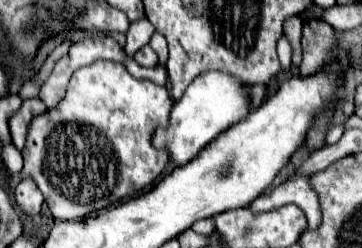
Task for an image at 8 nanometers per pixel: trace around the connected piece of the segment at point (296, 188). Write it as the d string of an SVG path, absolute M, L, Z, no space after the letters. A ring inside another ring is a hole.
M300 176L300 178L292 178L284 184L280 184L270 196L260 196L256 198L250 206L252 210L274 210L280 208L284 204L296 204L304 210L310 228L318 228L320 224L320 208L318 208L318 200L316 200L316 192L312 192L312 188L308 186L310 176Z

